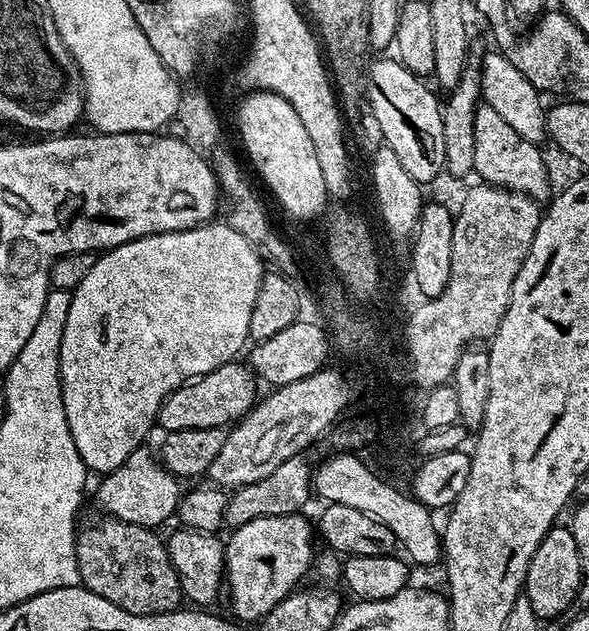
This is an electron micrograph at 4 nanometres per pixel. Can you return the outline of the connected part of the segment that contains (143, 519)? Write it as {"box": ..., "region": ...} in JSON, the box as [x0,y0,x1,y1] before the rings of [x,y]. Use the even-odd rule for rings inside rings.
{"box":[97,445,183,529],"region":[[[145,445],[135,449],[135,453],[131,453],[123,465],[119,465],[119,469],[110,471],[100,482],[97,487],[97,503],[105,510],[102,512],[106,516],[150,529],[160,528],[160,523],[176,516],[177,505],[183,494],[177,476],[167,470],[160,458],[154,452],[152,455]]]}

